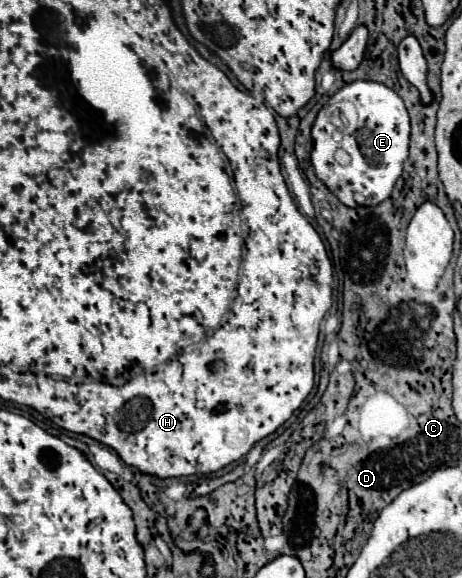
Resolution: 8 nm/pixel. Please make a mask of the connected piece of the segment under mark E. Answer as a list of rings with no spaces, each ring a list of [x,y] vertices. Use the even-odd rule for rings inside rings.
[[[352,81],[336,91],[330,101],[350,101],[358,111],[358,129],[352,135],[344,135],[342,141],[334,139],[332,123],[320,115],[312,127],[314,147],[310,151],[316,177],[346,205],[346,207],[372,207],[390,197],[396,179],[402,175],[402,163],[408,157],[408,139],[411,123],[404,101],[386,85],[378,81]],[[336,149],[344,149],[350,155],[348,165],[340,165],[334,159]]]

